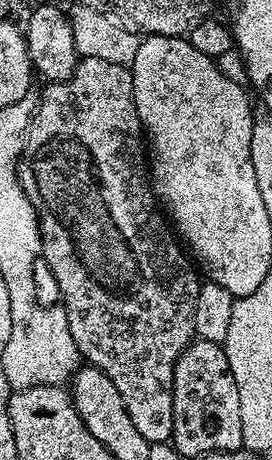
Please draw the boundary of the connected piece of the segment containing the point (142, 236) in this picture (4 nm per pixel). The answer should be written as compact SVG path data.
M85 57L80 60L70 79L56 81L48 84L46 88L39 105L37 101L37 108L31 120L27 122L27 135L23 138L23 155L19 158L17 170L19 183L35 208L35 214L39 217L40 236L43 238L42 260L44 262L47 260L47 265L51 268L56 283L59 284L59 293L63 296L61 305L67 311L67 326L80 354L86 360L88 357L91 360L88 362L94 368L100 369L106 377L113 379L117 391L121 391L121 399L129 411L129 419L133 419L133 427L141 431L143 438L152 443L170 442L174 431L171 380L175 378L177 359L193 340L193 330L197 325L196 318L193 316L195 294L199 291L200 282L195 281L194 275L187 270L187 261L183 258L184 246L177 240L168 218L164 216L161 209L159 214L159 209L155 206L157 197L149 184L149 153L145 148L145 130L135 106L131 70L126 64L118 65L106 62L105 59Z

